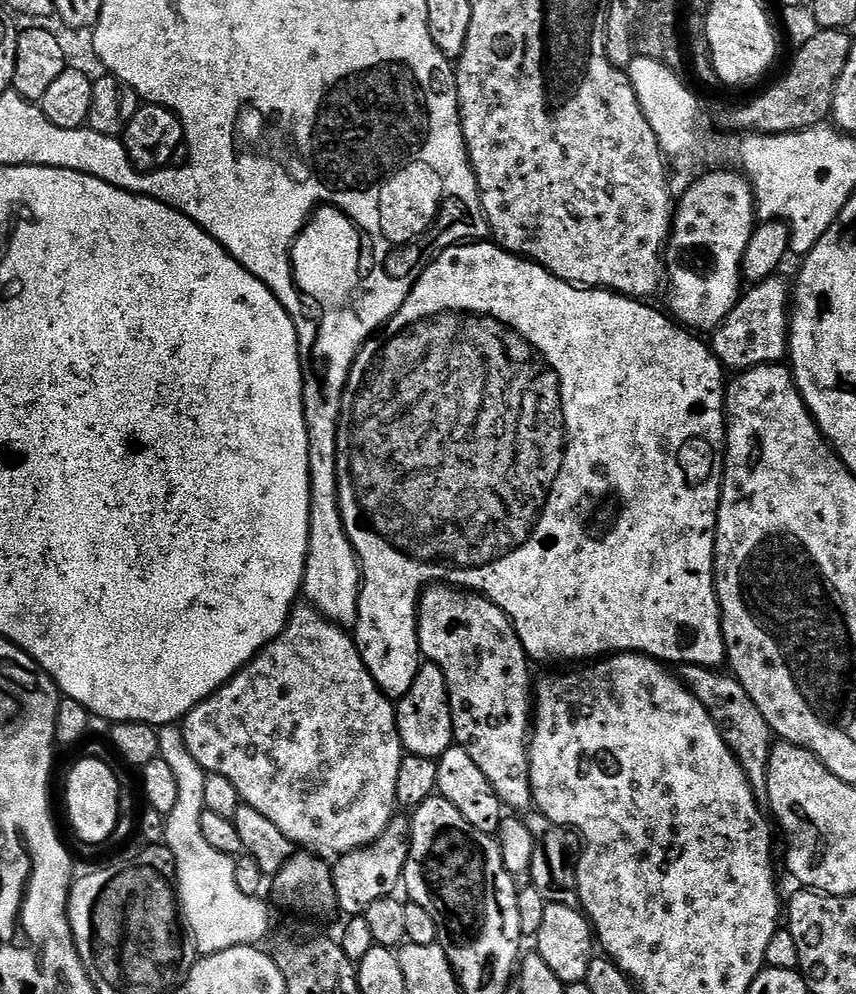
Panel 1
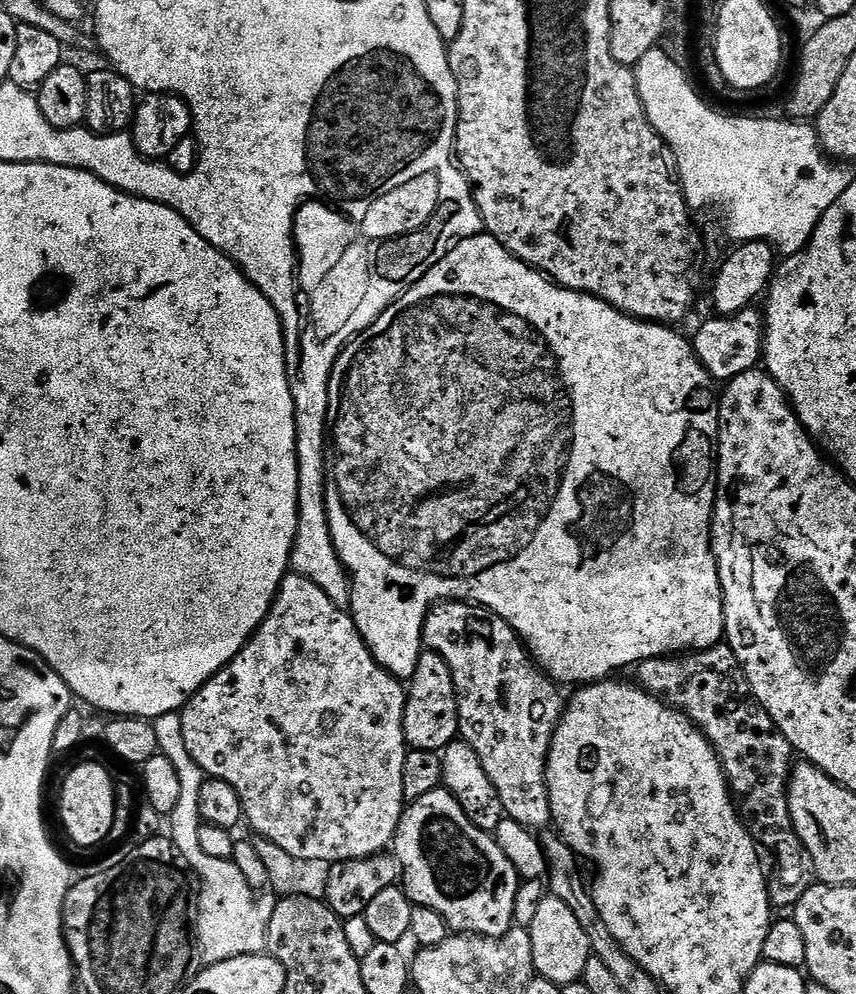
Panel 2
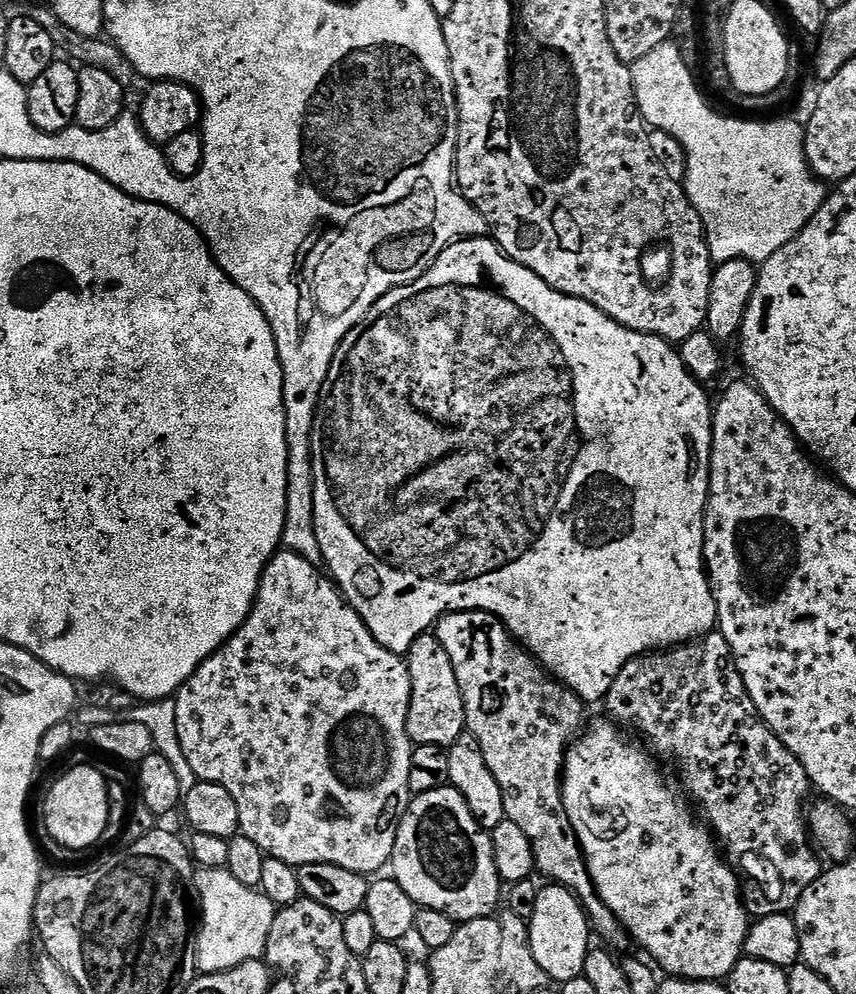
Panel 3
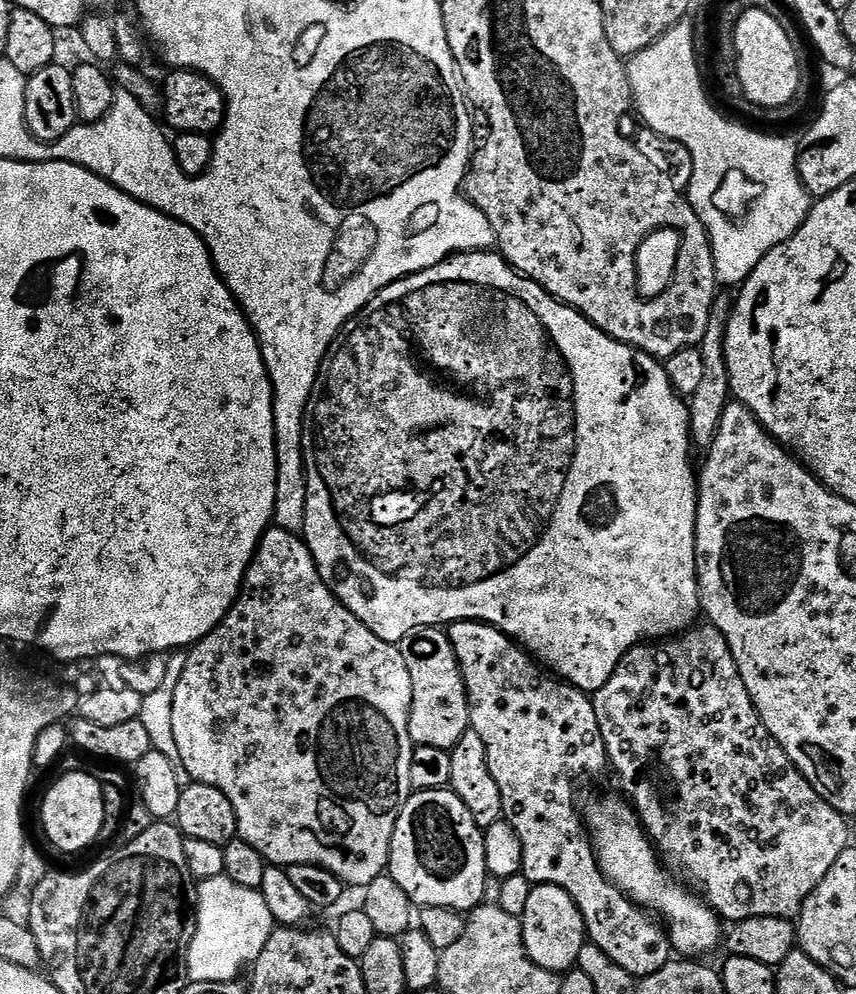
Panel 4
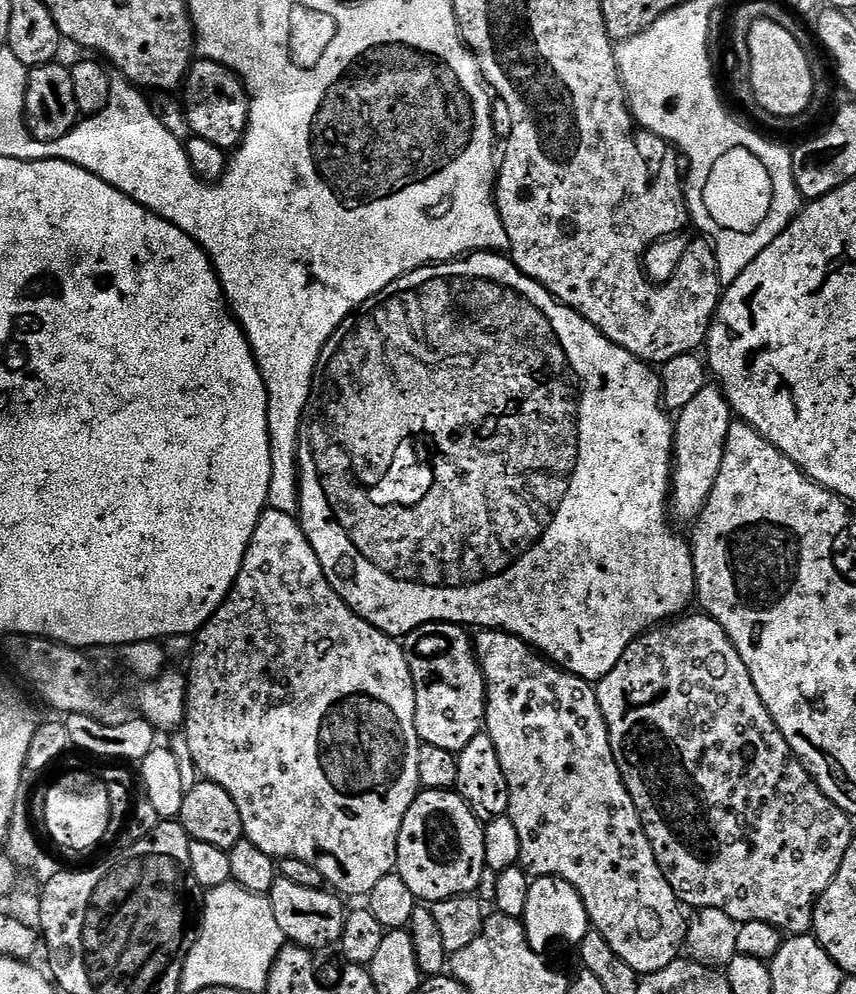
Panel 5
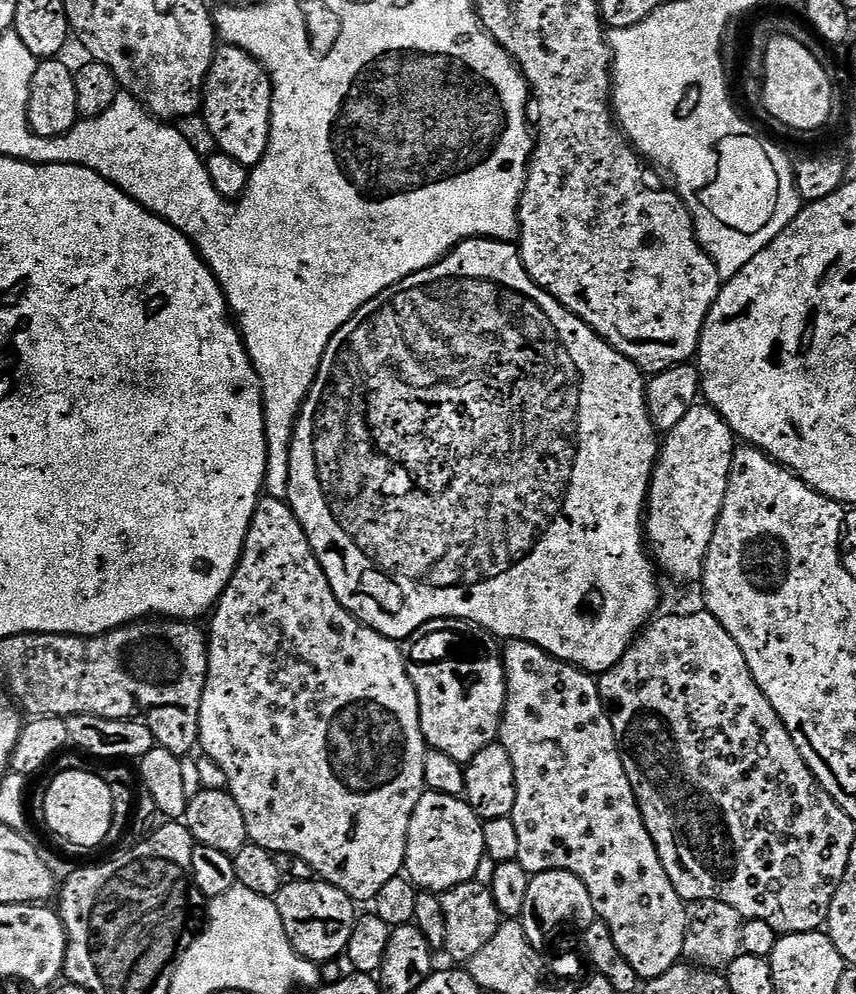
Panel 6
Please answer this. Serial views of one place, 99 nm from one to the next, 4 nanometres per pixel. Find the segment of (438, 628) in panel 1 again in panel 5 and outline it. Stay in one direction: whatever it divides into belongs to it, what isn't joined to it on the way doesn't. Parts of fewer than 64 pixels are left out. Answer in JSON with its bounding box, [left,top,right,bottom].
[474,631,689,974]

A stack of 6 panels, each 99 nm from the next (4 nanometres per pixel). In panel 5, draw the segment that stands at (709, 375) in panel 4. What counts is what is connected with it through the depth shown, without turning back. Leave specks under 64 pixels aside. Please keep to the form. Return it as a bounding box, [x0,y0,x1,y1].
[670,386,734,521]

